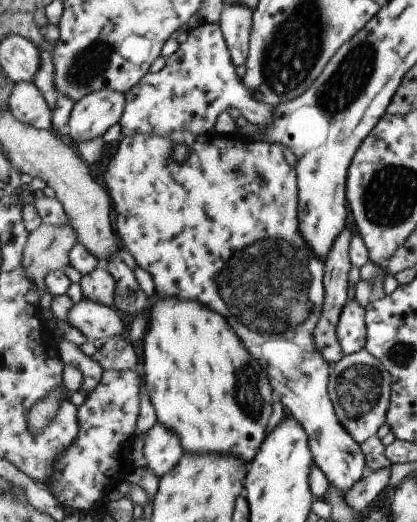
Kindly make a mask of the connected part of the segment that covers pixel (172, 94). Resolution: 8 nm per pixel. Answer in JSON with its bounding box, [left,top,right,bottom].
[119,21,276,136]

